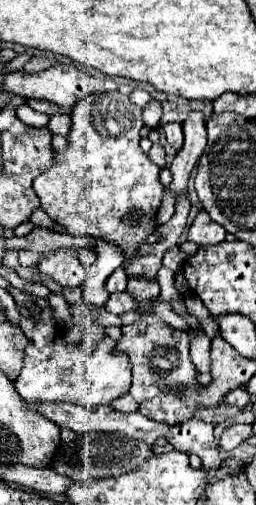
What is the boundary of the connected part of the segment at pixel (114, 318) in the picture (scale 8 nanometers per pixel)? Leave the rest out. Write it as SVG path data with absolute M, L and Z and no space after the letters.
M94 306L94 317L96 317L96 320L104 327L118 326L121 328L124 326L119 316L106 311L104 307L101 308Z

